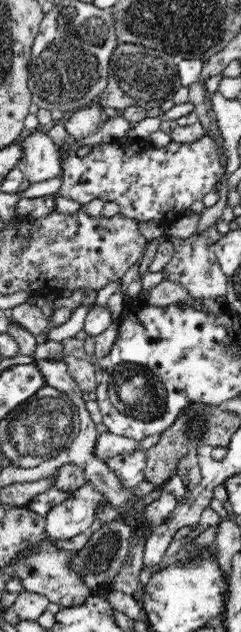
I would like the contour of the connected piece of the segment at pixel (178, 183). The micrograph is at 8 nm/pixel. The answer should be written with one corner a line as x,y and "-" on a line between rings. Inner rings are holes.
209,136
202,137
190,144
180,144
174,141
154,149
140,145
114,145
114,143
101,143
83,158
74,155
60,155
60,165
63,169
59,193
38,198
20,198
16,203
16,213
20,217
44,217
55,209
54,198
59,194
78,203
88,203
94,197
102,197
104,201
116,201
120,205
119,212
124,217
136,221
156,221
160,225
167,225
182,217
184,211
189,209
194,201
201,200
206,193
214,189
214,185
224,173
224,166
220,161
219,147

